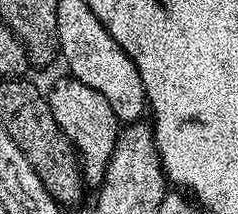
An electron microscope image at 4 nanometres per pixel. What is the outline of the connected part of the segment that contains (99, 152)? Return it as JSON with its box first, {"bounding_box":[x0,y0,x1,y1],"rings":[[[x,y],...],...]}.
{"bounding_box":[48,79,120,186],"rings":[[[65,79],[54,90],[49,90],[48,100],[52,107],[52,115],[58,126],[68,135],[68,139],[74,145],[78,153],[78,159],[82,163],[82,179],[87,186],[101,186],[106,175],[106,168],[112,159],[112,151],[118,142],[120,123],[112,111],[112,106],[100,91],[92,91],[84,83],[73,79]]]}

